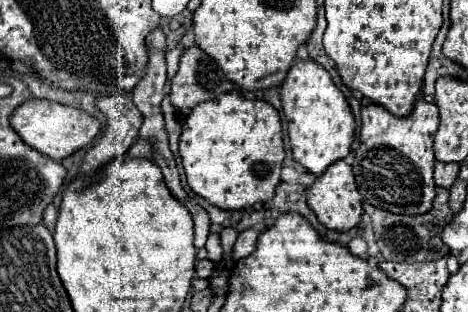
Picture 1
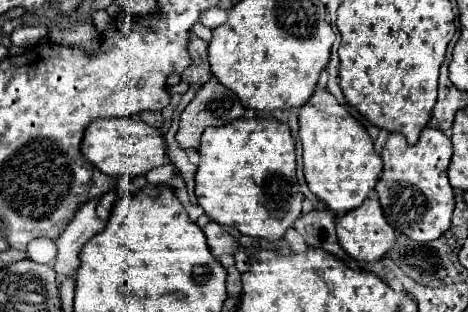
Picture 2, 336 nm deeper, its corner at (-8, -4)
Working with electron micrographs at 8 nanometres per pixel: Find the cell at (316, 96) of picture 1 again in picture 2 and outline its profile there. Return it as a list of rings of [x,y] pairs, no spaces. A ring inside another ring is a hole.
[[[326,89],[314,91],[314,95],[300,107],[298,121],[304,177],[310,191],[334,213],[346,213],[358,207],[370,195],[382,171],[382,159],[374,151],[372,137],[366,127],[354,119]]]

